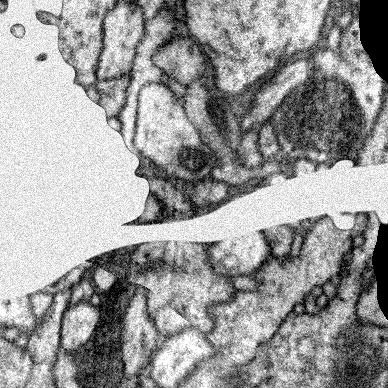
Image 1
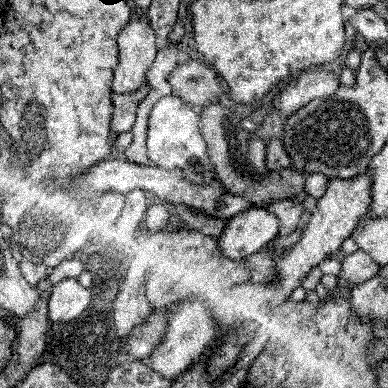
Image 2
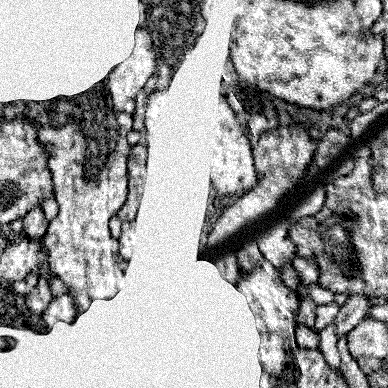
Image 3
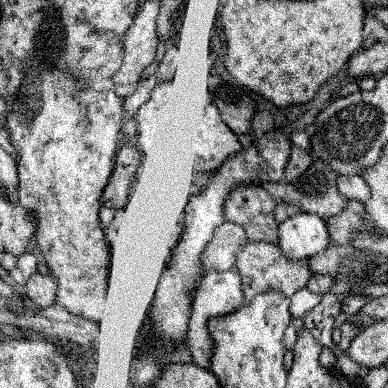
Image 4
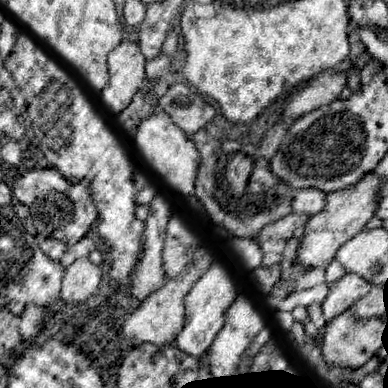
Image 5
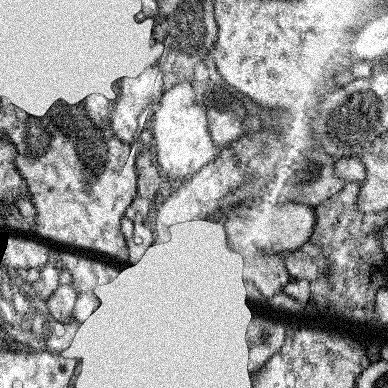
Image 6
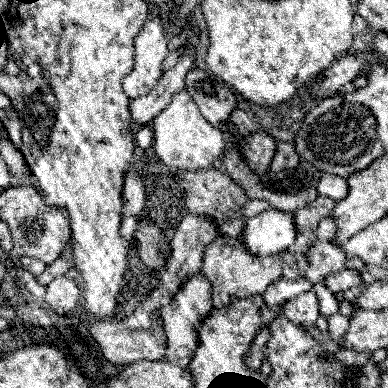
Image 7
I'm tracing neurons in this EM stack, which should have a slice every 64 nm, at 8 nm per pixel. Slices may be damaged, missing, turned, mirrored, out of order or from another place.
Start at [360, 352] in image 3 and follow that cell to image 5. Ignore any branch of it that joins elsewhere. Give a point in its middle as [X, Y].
[347, 345]

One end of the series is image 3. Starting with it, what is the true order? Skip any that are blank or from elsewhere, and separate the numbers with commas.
3, 6, 4, 7, 5, 2, 1

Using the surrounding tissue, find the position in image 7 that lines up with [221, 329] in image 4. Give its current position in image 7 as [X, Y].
[198, 324]

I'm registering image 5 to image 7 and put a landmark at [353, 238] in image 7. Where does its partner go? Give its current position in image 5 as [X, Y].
[338, 251]

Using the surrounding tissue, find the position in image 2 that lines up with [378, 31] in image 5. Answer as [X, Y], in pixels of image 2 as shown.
[376, 23]

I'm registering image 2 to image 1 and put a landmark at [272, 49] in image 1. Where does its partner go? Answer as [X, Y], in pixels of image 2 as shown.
[280, 61]

